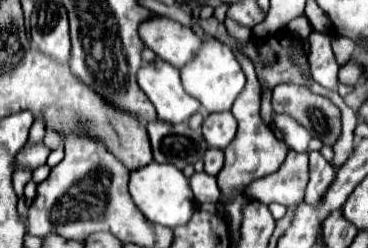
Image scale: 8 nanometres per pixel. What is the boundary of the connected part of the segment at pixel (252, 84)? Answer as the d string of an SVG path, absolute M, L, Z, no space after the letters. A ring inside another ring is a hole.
M235 51L235 57L247 77L247 85L243 89L243 95L239 95L235 99L235 105L231 109L233 117L237 119L239 123L239 129L237 129L237 135L235 135L235 141L225 149L225 165L223 169L219 171L217 175L217 183L219 183L219 189L221 189L221 195L227 197L227 205L225 205L225 217L227 217L227 223L229 223L229 229L235 229L239 231L241 229L241 221L243 221L243 207L253 201L253 197L245 195L243 191L255 181L255 179L261 179L261 177L267 177L271 173L275 173L281 163L285 161L287 157L287 145L281 143L273 133L271 129L267 127L267 123L261 119L261 85L259 85L259 79L257 79L257 73L255 73L255 65L251 63L251 59L247 59L241 51Z

